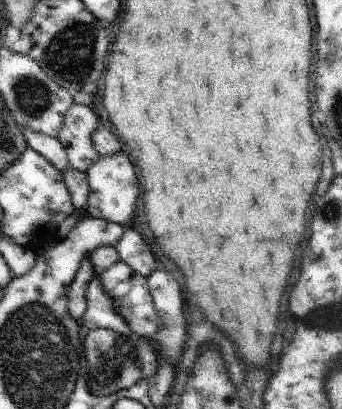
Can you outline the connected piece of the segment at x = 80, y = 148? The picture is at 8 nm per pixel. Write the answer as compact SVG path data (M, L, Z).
M72 104L65 113L58 139L66 150L69 164L76 170L86 172L100 155L96 151L93 133L102 125L96 113L80 104Z

